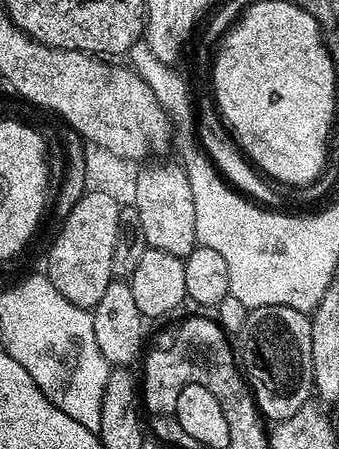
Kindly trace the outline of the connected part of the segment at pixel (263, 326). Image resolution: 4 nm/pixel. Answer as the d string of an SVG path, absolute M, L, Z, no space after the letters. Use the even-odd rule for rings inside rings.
M282 305L249 310L243 327L235 334L235 356L249 382L261 416L276 423L295 415L314 396L311 375L310 314Z

